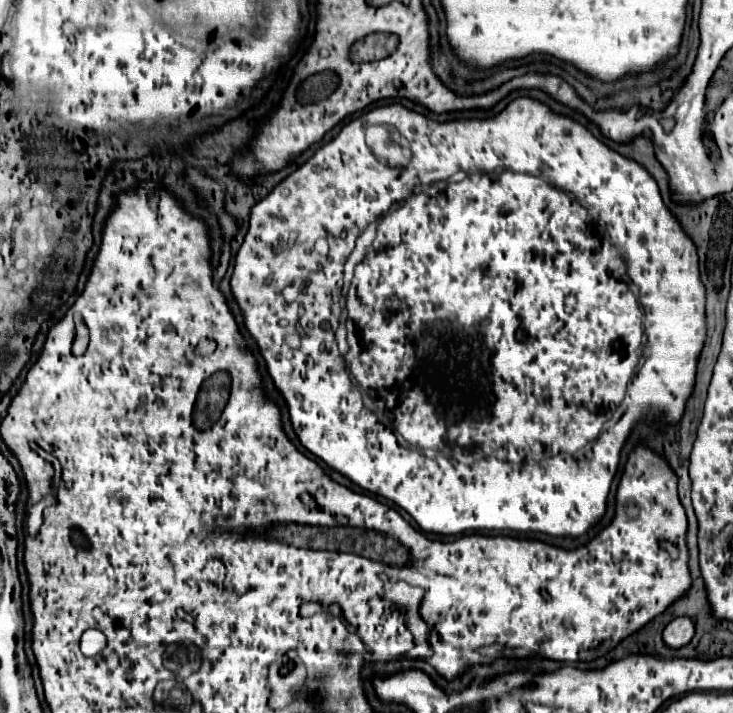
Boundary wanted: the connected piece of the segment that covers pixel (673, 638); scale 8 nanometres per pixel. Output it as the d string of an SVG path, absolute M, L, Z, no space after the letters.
M688 617L674 619L672 623L666 625L666 629L662 633L664 645L672 647L672 649L684 647L692 637L694 637L694 621L690 621Z

